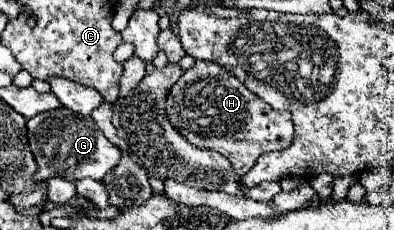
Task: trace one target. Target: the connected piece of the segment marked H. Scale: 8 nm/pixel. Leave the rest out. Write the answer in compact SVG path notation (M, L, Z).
M197 60L177 84L173 84L167 96L167 118L193 146L223 154L235 168L237 176L249 172L261 154L285 150L293 140L289 112L273 110L231 72L225 72L225 68L209 60Z

